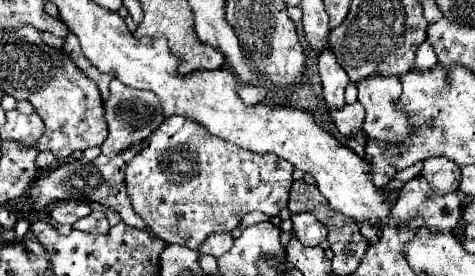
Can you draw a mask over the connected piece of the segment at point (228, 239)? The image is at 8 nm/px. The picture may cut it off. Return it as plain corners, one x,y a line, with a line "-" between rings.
213,233
205,239
205,243
201,245
199,253
207,253
207,255
213,255
213,257
219,257
223,255
225,251
229,251
233,246
233,238
227,233

